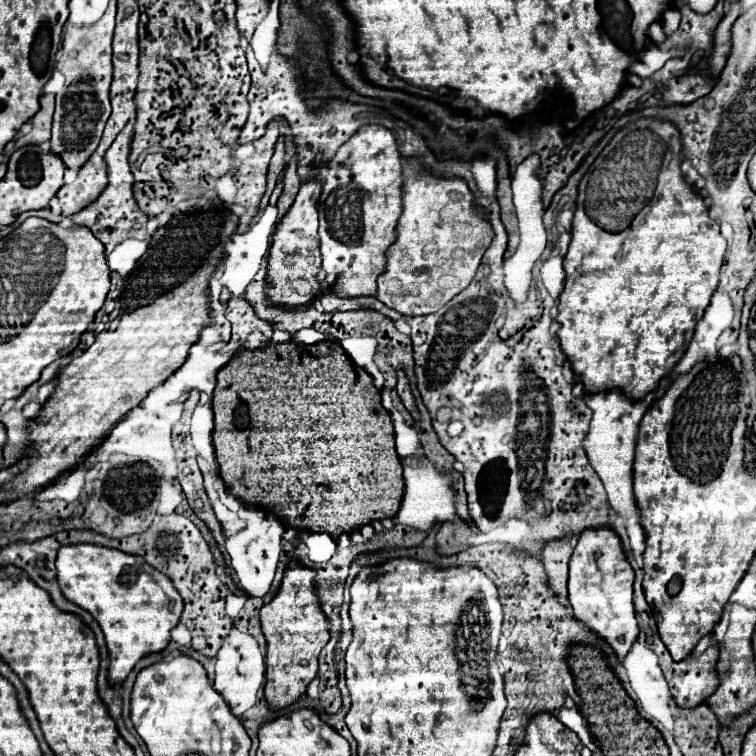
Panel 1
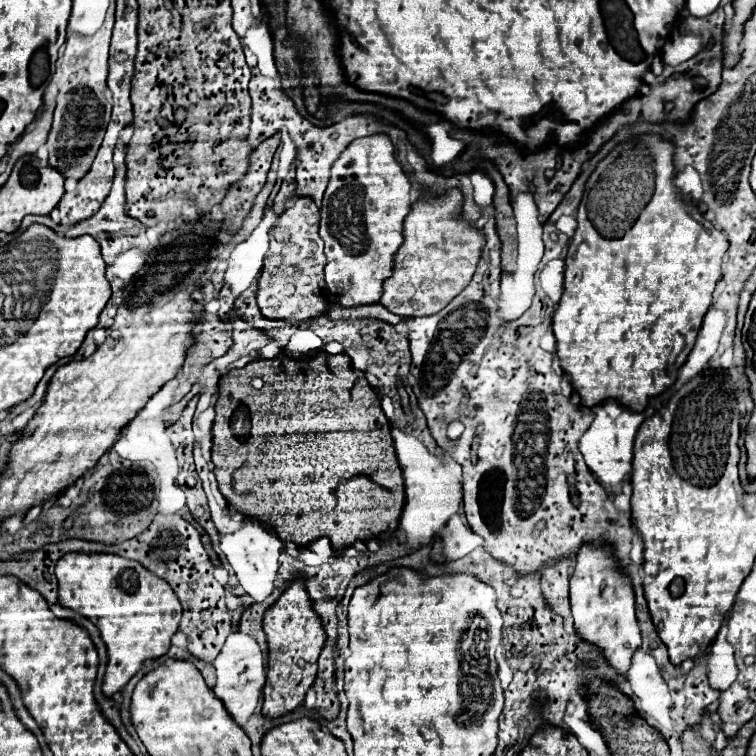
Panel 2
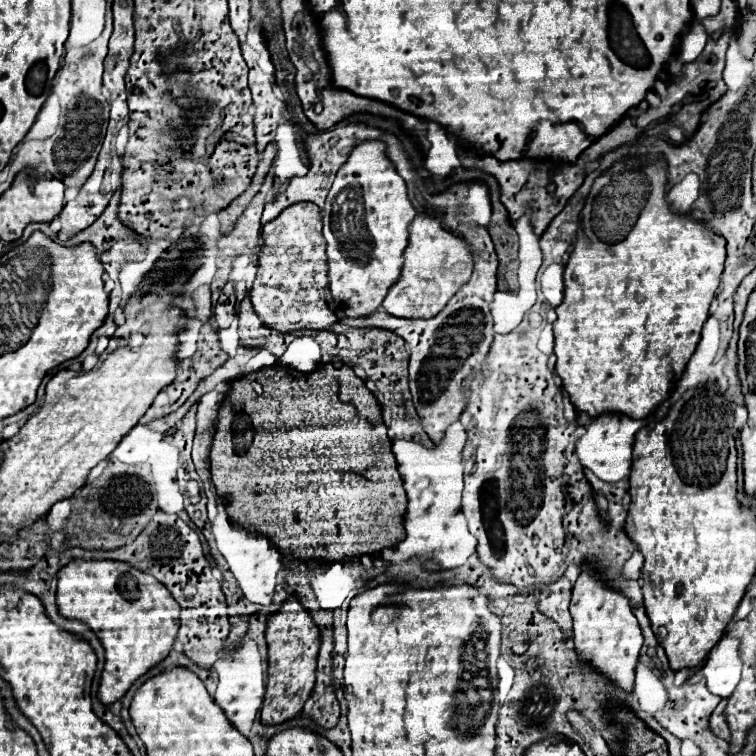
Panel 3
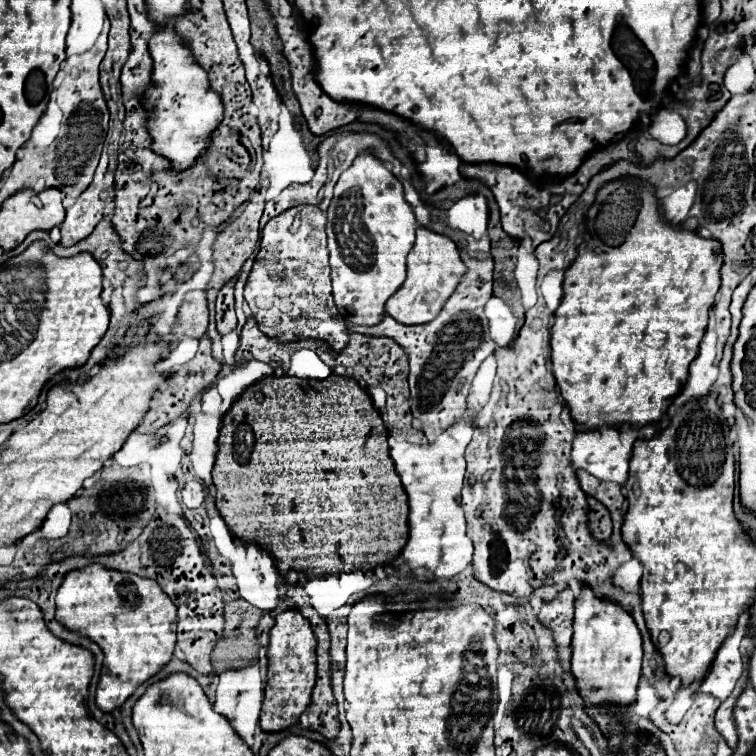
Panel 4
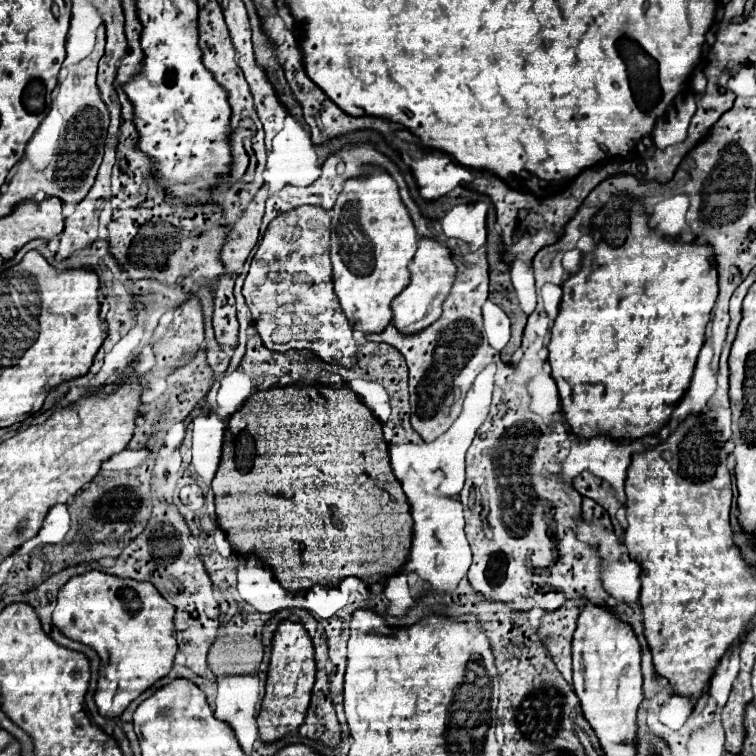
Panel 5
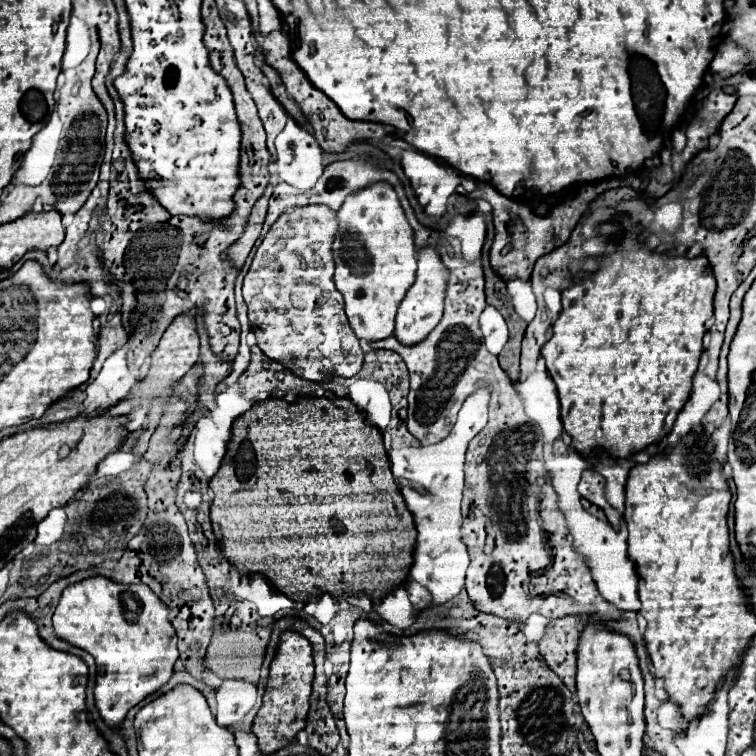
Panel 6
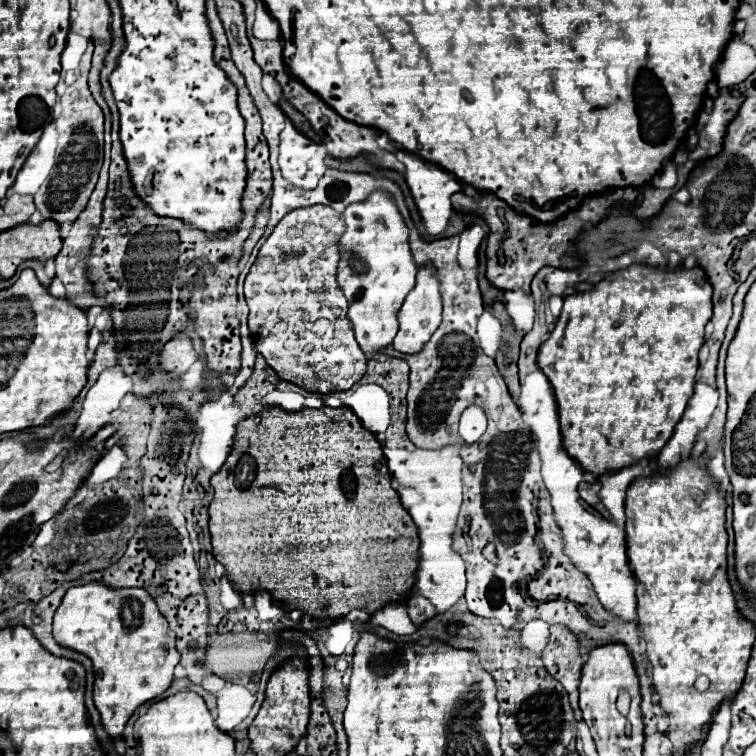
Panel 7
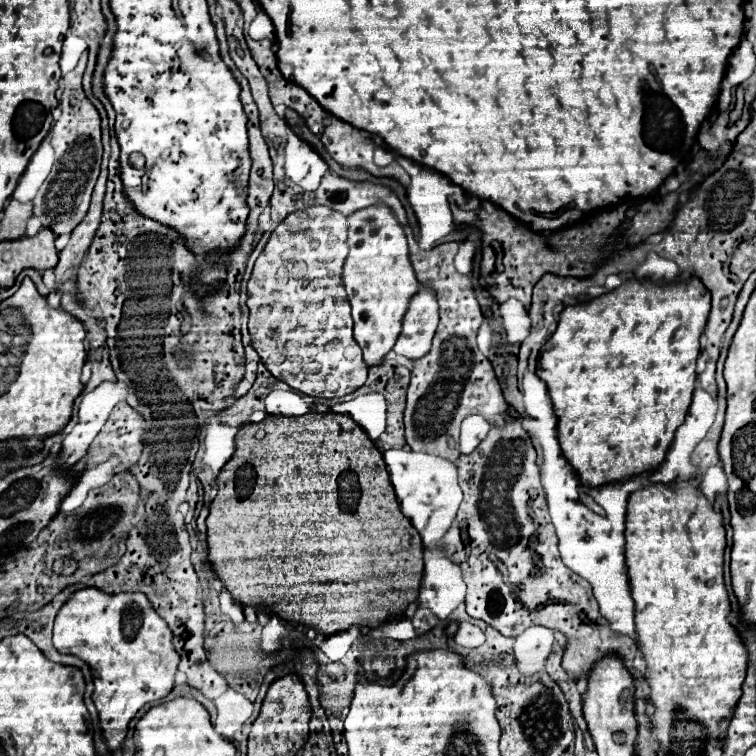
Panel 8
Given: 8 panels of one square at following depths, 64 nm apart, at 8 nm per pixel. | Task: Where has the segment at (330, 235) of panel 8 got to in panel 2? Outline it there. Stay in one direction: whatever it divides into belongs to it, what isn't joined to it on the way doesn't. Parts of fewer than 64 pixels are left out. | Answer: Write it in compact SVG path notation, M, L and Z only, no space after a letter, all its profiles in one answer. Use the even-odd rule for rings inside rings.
M296 198L270 228L270 248L264 256L264 268L258 278L256 302L264 318L286 320L290 324L324 316L332 298L324 284L324 242L318 236L320 210L310 198Z

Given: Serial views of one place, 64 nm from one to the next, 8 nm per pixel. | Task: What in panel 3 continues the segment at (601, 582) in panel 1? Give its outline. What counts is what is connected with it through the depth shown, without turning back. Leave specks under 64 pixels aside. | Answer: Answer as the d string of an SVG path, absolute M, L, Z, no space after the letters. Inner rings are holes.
M582 568L570 602L570 614L574 618L574 650L578 660L590 664L592 670L602 674L608 682L616 684L624 692L632 692L634 688L634 672L640 658L642 648L642 632L636 616L628 604L628 598L620 592L612 592L604 588L588 568Z

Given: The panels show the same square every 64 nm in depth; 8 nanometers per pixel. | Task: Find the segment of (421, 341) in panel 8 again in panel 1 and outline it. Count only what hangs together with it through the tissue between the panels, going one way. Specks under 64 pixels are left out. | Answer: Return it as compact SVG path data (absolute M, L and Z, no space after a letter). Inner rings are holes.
M416 158L404 160L404 212L396 244L388 250L388 268L378 280L376 298L404 316L432 314L472 282L490 242L492 226L474 206L464 180L434 178L420 168Z

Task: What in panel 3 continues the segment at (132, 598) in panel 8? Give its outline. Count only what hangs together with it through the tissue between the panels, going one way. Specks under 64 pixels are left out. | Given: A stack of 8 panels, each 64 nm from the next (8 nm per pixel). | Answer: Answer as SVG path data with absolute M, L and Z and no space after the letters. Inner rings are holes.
M72 560L72 564L64 566L60 570L56 604L58 604L60 616L84 622L96 634L96 638L102 642L106 650L106 664L104 664L104 672L98 688L98 698L106 706L120 700L140 676L144 676L150 668L154 668L158 662L162 662L170 654L178 634L178 626L180 626L180 620L178 620L180 606L172 600L164 584L160 584L154 576L148 576L132 568L130 564L120 564L112 560L90 560L90 562Z

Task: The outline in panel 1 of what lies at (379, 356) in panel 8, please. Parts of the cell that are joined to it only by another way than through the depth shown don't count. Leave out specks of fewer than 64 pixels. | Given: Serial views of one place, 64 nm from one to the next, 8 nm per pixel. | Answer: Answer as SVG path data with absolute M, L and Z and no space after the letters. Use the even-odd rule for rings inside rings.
M364 126L340 146L324 172L326 184L318 202L320 250L328 290L340 298L376 296L376 278L386 270L386 250L396 242L396 226L402 214L402 160L392 132L384 126Z

